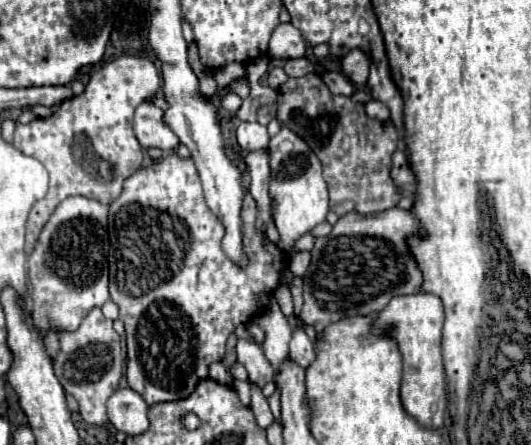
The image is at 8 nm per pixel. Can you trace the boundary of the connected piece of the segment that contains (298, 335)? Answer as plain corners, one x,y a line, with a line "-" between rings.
303,328
293,330
293,338
291,338
289,348
291,348
291,358
293,358
299,366
303,366
303,368
309,368
311,362
315,360
315,354
317,354
317,352
315,352
315,344
313,344
313,340
305,334

